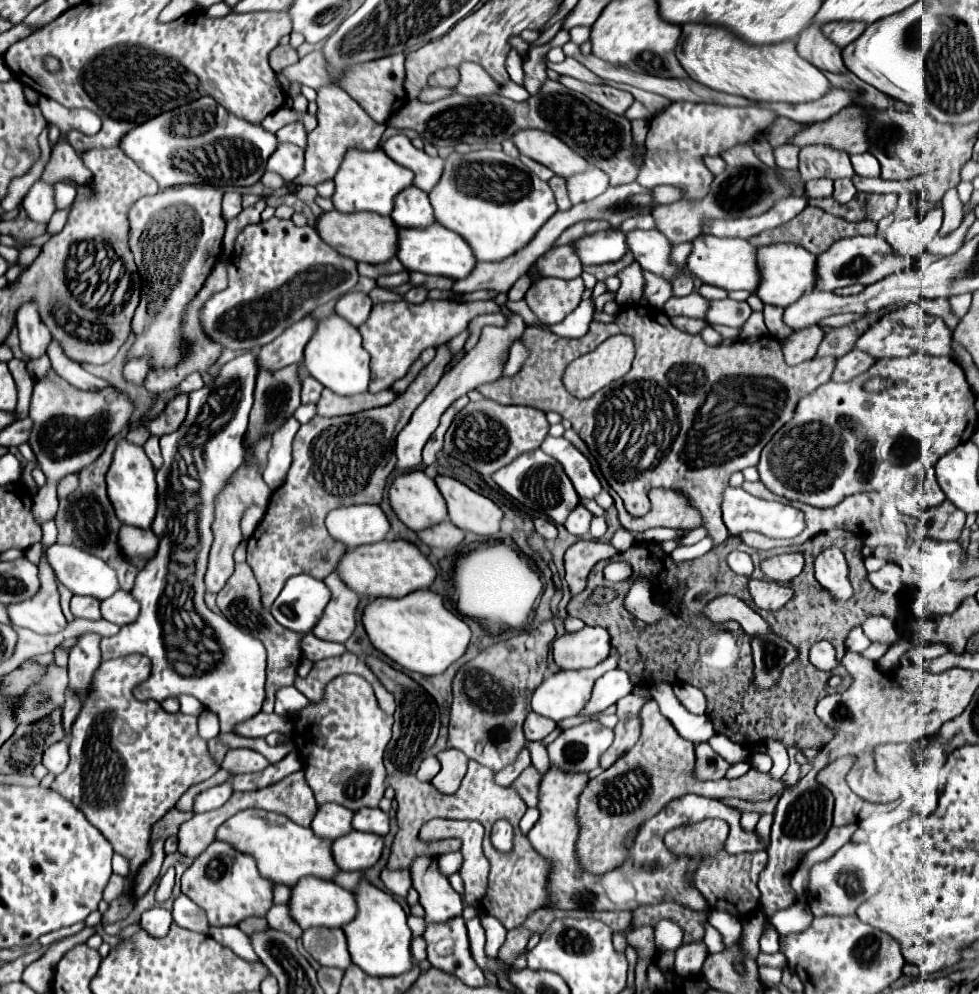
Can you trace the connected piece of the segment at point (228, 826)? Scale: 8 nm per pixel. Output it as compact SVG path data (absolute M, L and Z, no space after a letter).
M246 809L224 821L216 831L220 841L226 841L236 851L244 855L252 855L256 859L256 867L260 875L272 879L274 883L282 883L294 887L300 877L312 875L320 879L332 879L340 869L336 867L330 853L330 839L316 837L312 829L300 827L290 821L286 815L262 811L262 809Z

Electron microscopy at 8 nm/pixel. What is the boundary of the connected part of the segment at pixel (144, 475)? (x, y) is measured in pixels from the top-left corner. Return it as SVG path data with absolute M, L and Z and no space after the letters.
M120 439L116 451L112 455L112 467L108 469L108 499L112 499L112 507L116 507L116 517L134 527L150 527L156 515L156 481L154 467L150 459L144 455L144 447L130 443L128 439Z

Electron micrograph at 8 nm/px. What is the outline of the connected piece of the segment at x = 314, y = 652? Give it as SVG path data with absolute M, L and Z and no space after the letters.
M306 633L302 643L302 655L306 659L310 659L312 663L320 661L320 659L328 659L328 657L336 657L336 655L342 655L346 649L344 645L340 643L330 643L330 641L320 641L318 637L314 637L312 633Z

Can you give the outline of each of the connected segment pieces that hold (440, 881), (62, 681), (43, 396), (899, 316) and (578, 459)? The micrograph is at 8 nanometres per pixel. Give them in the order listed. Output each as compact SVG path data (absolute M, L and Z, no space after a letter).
M420 855L420 859L412 861L410 879L420 895L420 905L426 911L426 923L440 923L462 915L462 897L452 889L448 877L440 873L438 859Z
M56 663L48 665L48 675L44 675L44 683L40 687L32 687L28 691L28 699L24 699L24 707L20 707L20 715L16 717L16 725L26 725L42 719L52 713L56 707L64 707L66 689L68 689L68 671L66 667L58 667Z
M54 371L46 379L34 383L34 393L30 403L30 419L34 421L30 433L30 447L34 449L38 465L46 475L46 485L40 487L32 507L38 523L54 519L58 511L58 499L56 499L58 481L94 463L102 453L106 441L118 435L122 427L130 421L132 411L134 405L130 403L128 395L114 387L108 387L100 393L86 393L60 379Z
M908 303L904 307L898 307L884 317L880 317L874 325L870 325L856 341L854 349L864 351L878 359L894 359L894 357L908 357L910 353L926 353L926 355L952 355L952 331L946 327L946 323L940 317L930 317L918 307L916 303Z
M546 435L540 449L546 455L560 461L560 465L564 467L566 475L570 477L570 481L580 497L594 499L594 495L598 495L602 491L602 485L598 481L598 477L594 475L590 461L572 443L568 443L568 439Z

